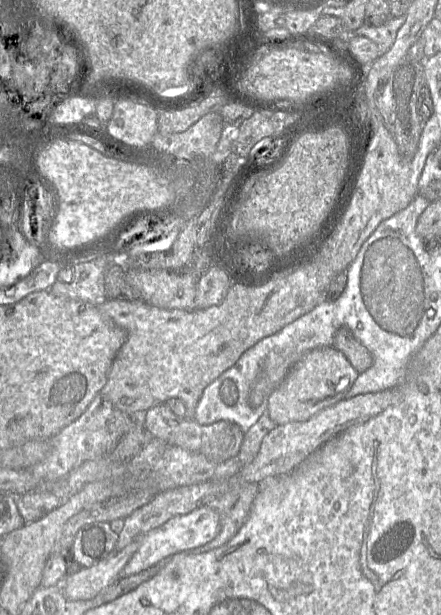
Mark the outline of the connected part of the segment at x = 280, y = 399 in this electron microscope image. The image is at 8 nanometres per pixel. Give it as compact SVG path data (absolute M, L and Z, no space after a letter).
M333 346L307 352L290 369L282 383L268 398L268 413L278 425L306 421L319 411L346 399L359 373L345 355Z

